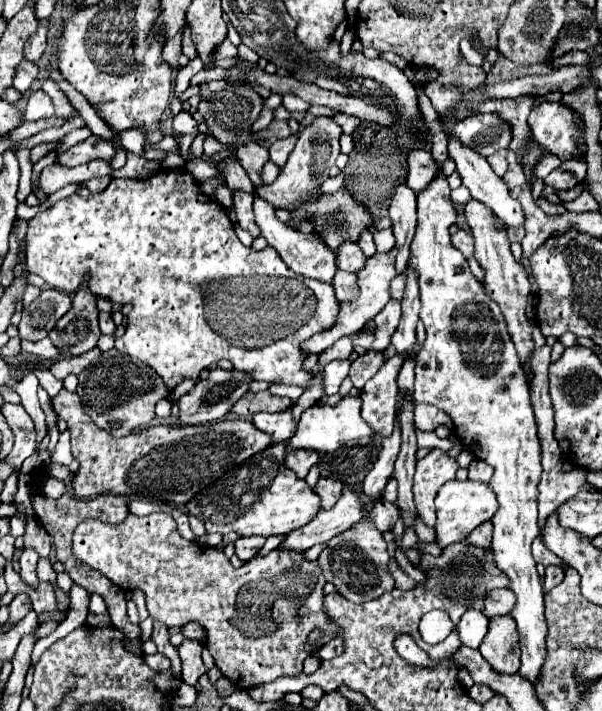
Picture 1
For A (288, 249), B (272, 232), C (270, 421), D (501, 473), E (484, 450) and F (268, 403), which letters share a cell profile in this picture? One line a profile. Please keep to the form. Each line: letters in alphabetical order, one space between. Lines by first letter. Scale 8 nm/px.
A B
C
D E
F

